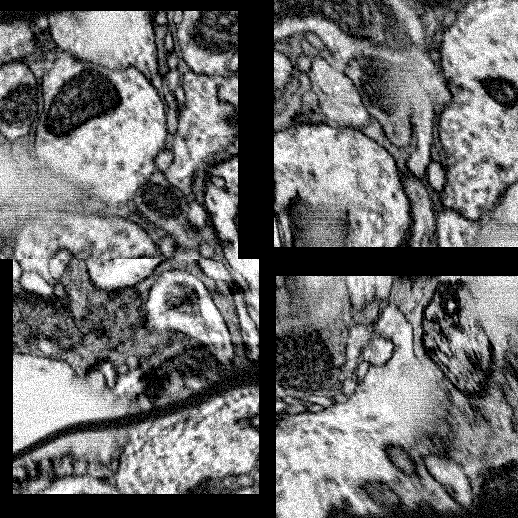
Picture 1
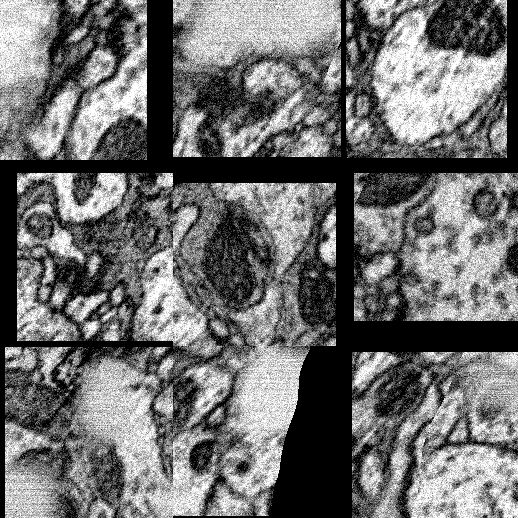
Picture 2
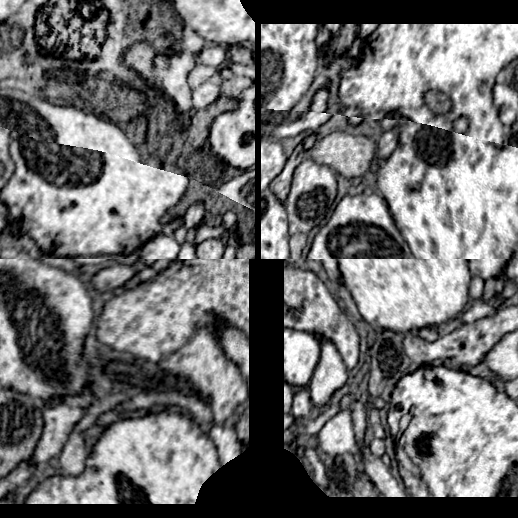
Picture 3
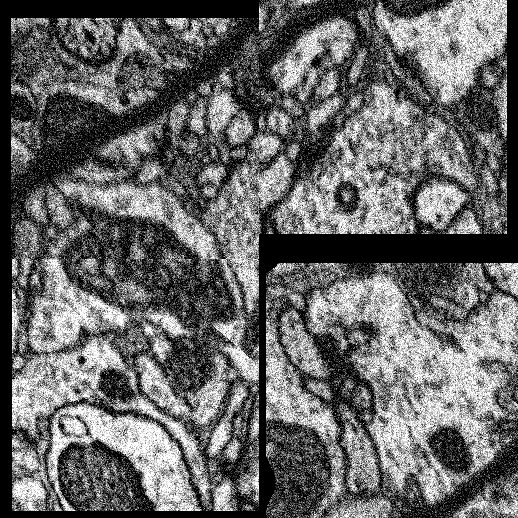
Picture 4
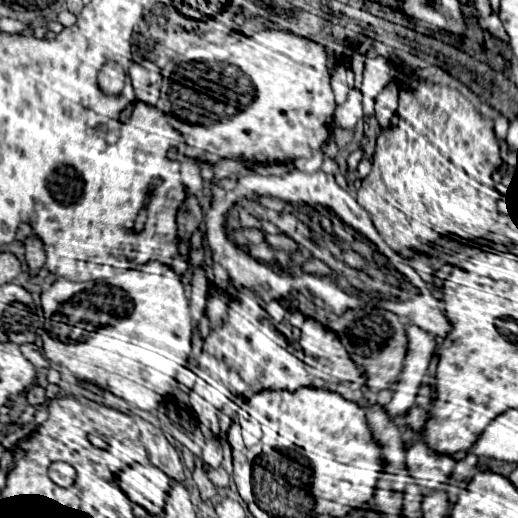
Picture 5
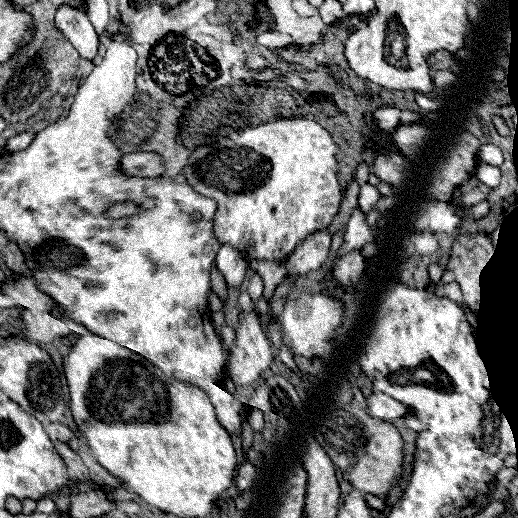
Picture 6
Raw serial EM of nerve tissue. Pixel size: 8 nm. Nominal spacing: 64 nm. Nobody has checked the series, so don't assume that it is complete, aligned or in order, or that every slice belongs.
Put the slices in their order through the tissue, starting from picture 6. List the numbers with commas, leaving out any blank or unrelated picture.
6, 2, 3, 1, 5, 4

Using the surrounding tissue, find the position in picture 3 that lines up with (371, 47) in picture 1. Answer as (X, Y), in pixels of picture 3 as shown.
(34, 385)

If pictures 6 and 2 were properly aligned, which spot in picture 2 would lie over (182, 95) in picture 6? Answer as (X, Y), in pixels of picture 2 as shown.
(75, 433)

